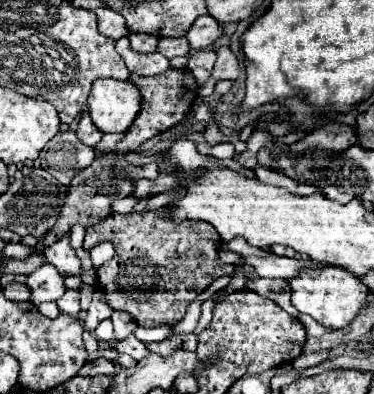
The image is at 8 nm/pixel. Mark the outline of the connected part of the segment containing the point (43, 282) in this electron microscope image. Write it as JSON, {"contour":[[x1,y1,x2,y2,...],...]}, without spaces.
{"contour":[[43,265,37,271,29,273,25,279,25,285,31,291,31,303,41,305,45,301,57,301,65,293,63,277,53,265]]}

